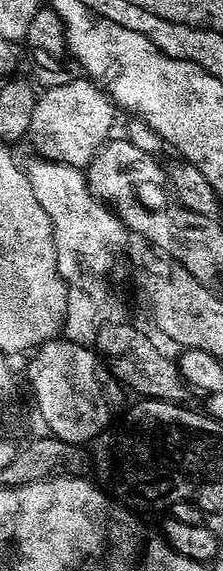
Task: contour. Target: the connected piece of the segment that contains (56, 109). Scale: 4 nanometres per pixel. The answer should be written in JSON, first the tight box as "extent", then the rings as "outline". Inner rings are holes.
{"extent":[27,77,117,165],"outline":[[[80,77],[69,81],[69,85],[45,87],[36,94],[27,139],[44,159],[86,165],[99,148],[112,138],[115,114],[117,108],[102,86],[90,77]]]}

